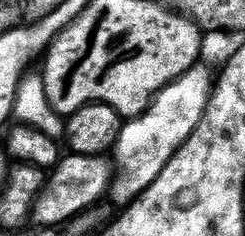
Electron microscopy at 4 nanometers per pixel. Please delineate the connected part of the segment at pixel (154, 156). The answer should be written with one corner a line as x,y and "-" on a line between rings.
196,65
183,77
179,77
172,85
164,87
151,108
141,116
128,120
119,132
119,142
113,150
115,156
123,164
123,178
116,180
113,185
113,197
120,207
126,207
141,196
152,183
161,175
161,171
173,159
173,155
193,135
197,123
207,110
207,104
213,92
213,73
203,66

